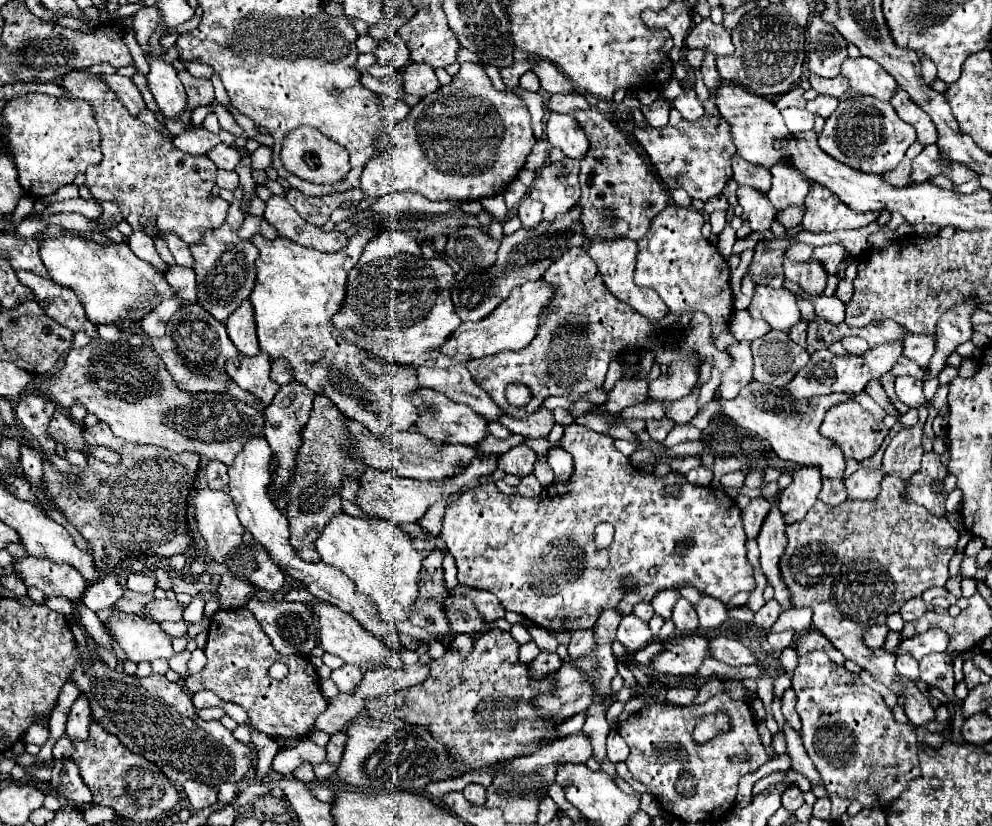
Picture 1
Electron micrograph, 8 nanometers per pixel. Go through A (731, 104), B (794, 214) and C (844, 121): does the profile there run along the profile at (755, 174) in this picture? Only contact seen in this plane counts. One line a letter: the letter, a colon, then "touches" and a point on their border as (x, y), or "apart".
A: touches (753, 163)
B: apart
C: apart

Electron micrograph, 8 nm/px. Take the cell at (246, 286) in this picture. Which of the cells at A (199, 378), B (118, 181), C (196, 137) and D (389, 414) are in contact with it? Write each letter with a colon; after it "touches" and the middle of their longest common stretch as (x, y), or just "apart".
A: touches (210, 313)
B: touches (213, 229)
C: apart
D: touches (255, 267)

